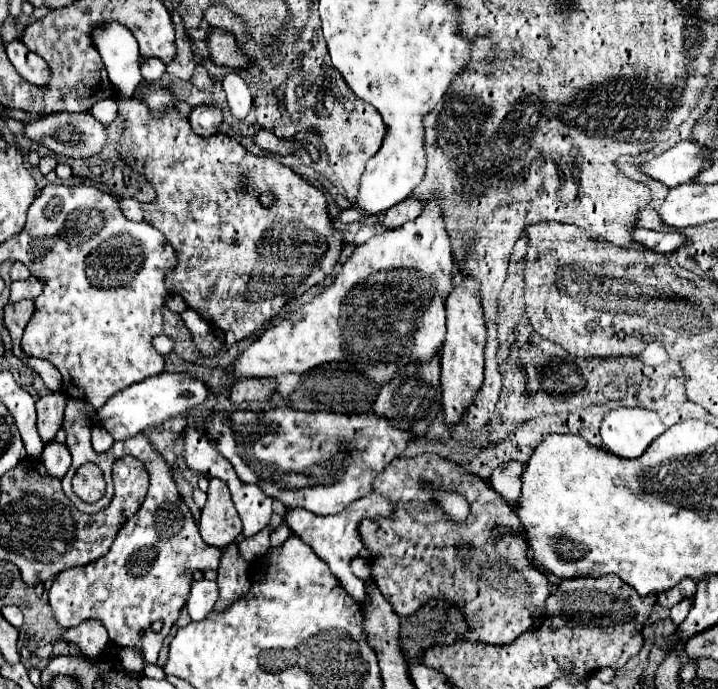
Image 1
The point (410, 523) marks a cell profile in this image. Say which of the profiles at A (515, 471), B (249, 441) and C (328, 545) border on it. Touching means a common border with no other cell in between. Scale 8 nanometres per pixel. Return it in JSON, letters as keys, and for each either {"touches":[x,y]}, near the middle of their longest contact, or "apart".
{"A":{"touches":[500,495]},"B":{"touches":[382,471]},"C":{"touches":[375,517]}}

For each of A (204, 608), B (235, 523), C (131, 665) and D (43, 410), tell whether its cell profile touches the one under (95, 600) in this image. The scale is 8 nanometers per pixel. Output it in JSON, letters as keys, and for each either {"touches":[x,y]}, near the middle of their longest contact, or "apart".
{"A":{"touches":[189,593]},"B":{"touches":[205,541]},"C":{"touches":[139,649]},"D":{"touches":[63,413]}}

